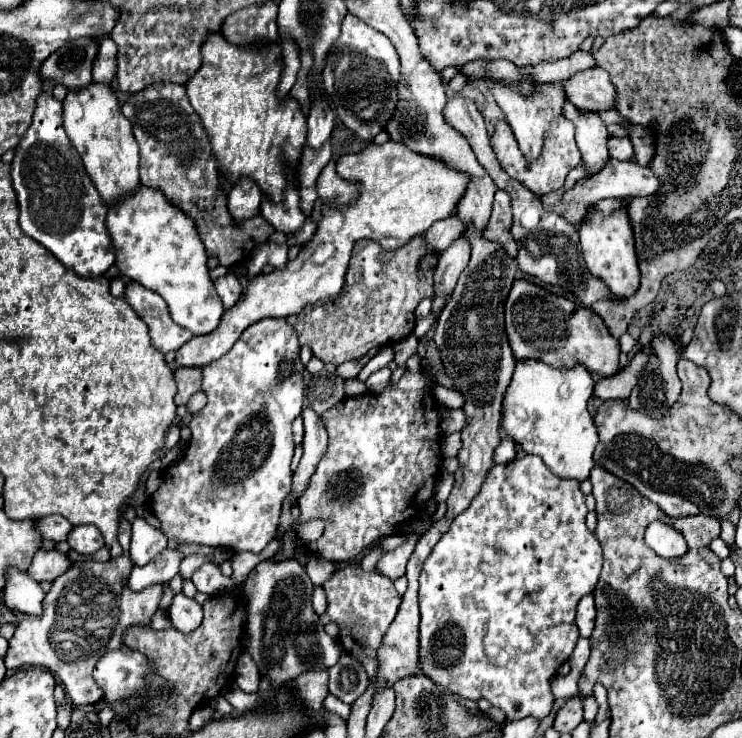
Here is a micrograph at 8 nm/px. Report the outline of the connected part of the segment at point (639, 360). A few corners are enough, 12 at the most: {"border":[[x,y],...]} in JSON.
{"border":[[640,349],[632,363],[594,385],[594,397],[622,399],[636,385],[650,349]]}

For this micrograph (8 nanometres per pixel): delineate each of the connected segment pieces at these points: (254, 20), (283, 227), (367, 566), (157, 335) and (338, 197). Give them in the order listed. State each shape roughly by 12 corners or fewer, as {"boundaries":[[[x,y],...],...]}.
{"boundaries":[[[272,1],[228,15],[220,33],[230,43],[252,47],[280,39]],[[294,175],[280,203],[264,197],[260,213],[278,231],[292,233],[306,217],[298,207]],[[372,546],[363,556],[360,566],[364,571],[373,570],[385,553]],[[130,281],[124,299],[148,325],[152,345],[176,351],[192,339],[158,293]],[[330,161],[318,177],[318,195],[328,205],[348,205],[358,185],[342,181]]]}

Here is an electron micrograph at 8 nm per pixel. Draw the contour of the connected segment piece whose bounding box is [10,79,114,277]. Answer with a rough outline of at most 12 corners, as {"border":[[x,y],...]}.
{"border":[[42,93],[12,159],[20,229],[80,277],[114,265],[106,203]]}

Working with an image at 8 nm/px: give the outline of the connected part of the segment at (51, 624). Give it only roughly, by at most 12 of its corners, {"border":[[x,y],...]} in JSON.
{"border":[[122,555],[74,563],[42,617],[18,617],[8,669],[44,667],[74,705],[96,661],[148,625],[162,585],[132,593]]}

